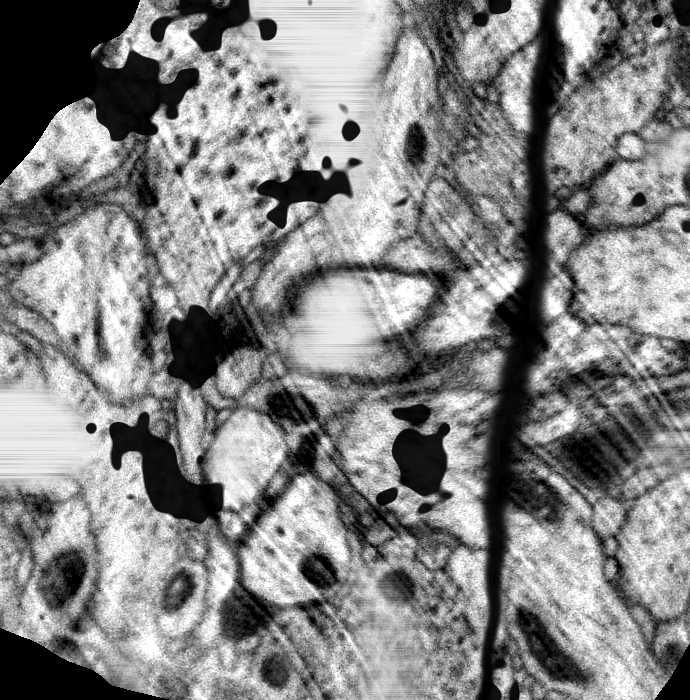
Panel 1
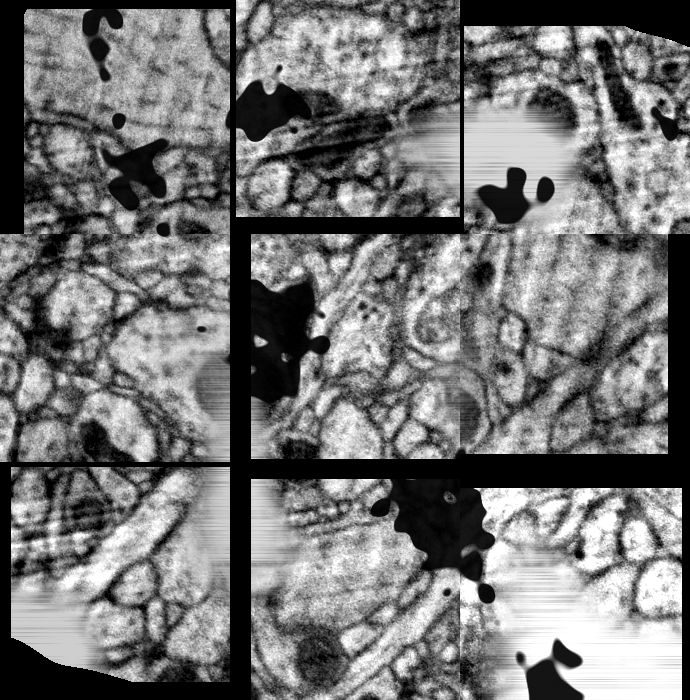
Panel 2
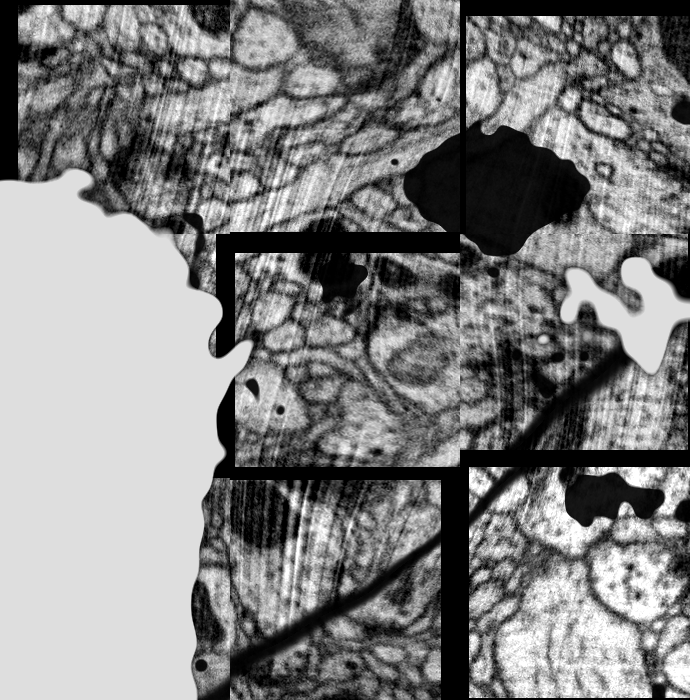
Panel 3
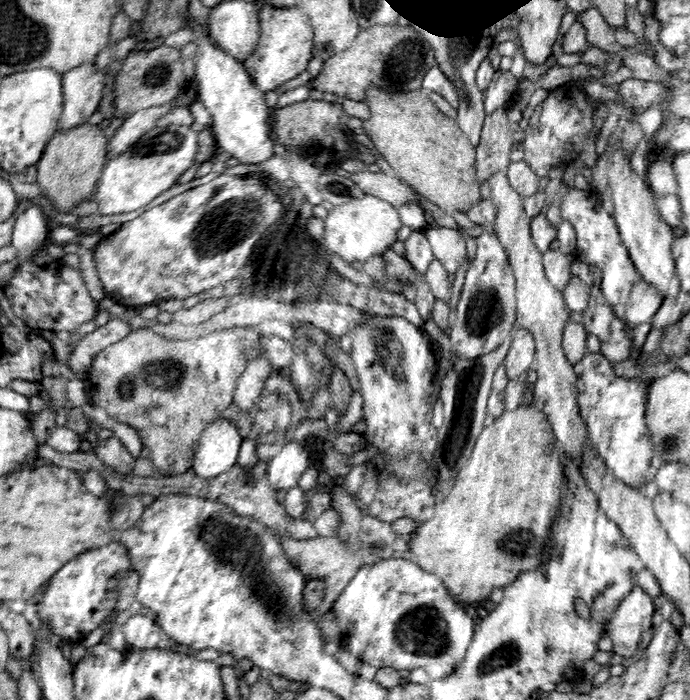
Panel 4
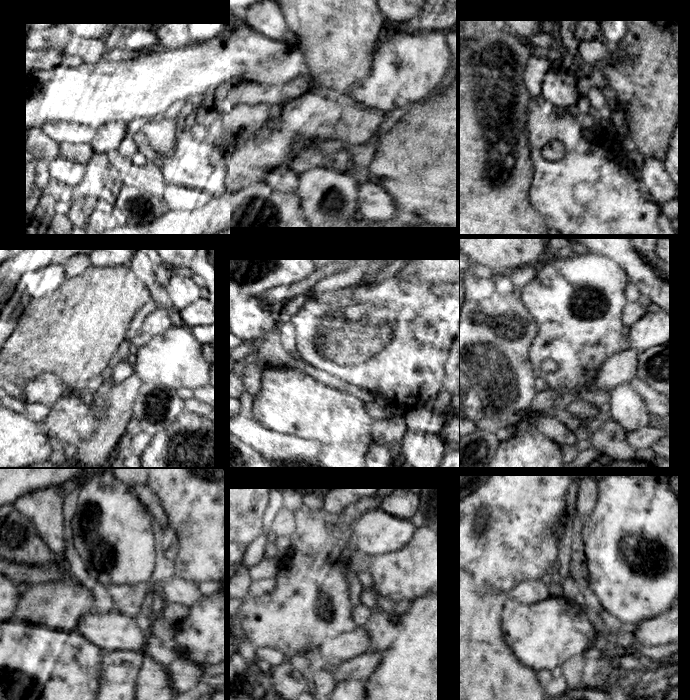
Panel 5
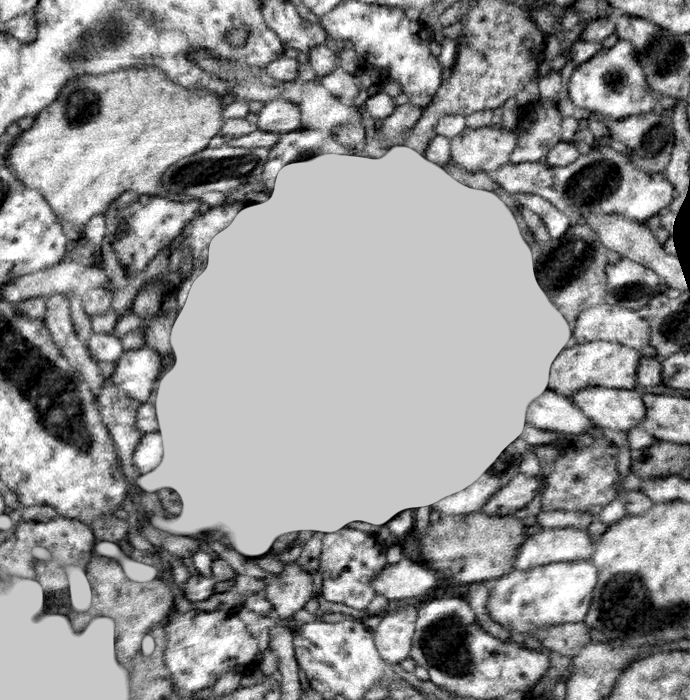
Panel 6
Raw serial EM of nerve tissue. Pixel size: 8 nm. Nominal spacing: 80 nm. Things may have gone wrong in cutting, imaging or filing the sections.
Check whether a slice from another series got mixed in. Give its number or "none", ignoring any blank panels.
1

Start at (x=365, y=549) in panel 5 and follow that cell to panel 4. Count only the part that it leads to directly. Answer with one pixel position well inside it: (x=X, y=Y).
(x=218, y=448)

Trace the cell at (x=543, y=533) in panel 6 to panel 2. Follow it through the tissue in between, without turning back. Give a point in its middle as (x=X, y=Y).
(x=26, y=501)

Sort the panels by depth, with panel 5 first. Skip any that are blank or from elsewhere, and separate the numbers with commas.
5, 2, 3, 4, 6

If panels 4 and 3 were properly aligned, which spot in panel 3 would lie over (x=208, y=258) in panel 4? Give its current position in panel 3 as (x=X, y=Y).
(x=300, y=530)

